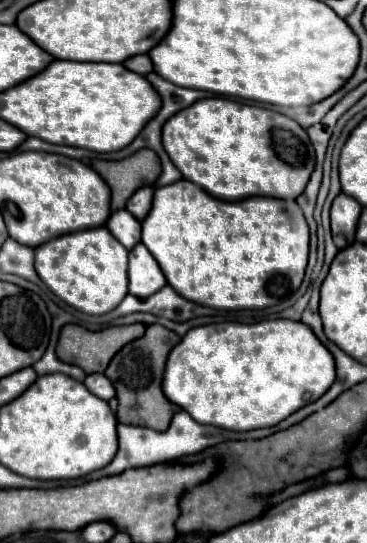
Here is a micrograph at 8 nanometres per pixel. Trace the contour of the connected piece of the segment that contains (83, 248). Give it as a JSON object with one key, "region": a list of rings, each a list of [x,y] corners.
{"region":[[[106,226],[88,228],[44,242],[36,248],[36,272],[40,280],[66,304],[86,314],[106,314],[128,294],[128,250],[110,234]]]}

